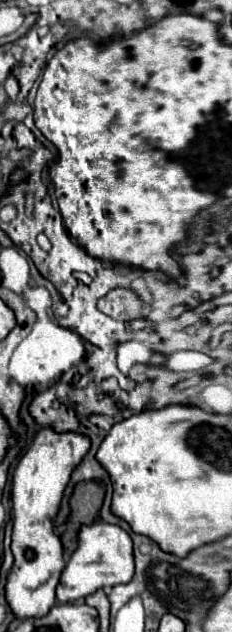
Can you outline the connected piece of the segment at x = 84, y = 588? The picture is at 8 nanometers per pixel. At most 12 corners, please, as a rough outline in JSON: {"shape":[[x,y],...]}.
{"shape":[[97,519],[57,585],[57,601],[77,603],[131,581],[131,537]]}

